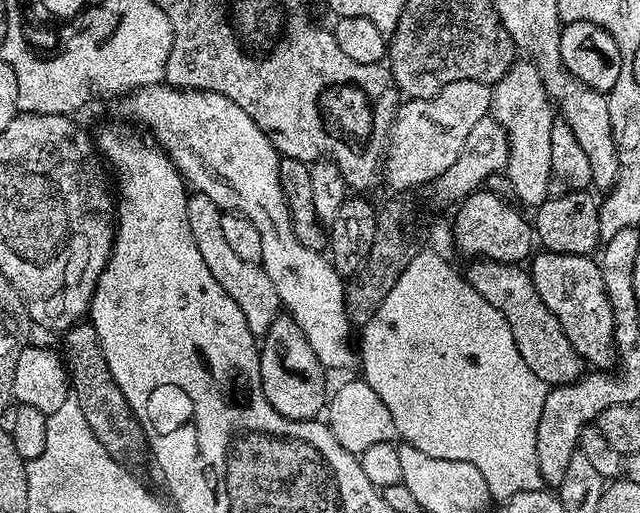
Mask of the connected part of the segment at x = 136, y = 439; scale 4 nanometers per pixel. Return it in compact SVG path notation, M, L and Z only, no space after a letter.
M78 322L65 329L63 339L63 359L67 365L71 392L77 397L83 418L87 418L87 426L91 426L91 434L99 438L103 450L107 450L115 462L126 466L143 463L145 456L147 460L145 431L135 418L123 390L119 390L115 378L111 378L111 366L107 366L107 358L103 358L103 346L95 326L91 322Z

